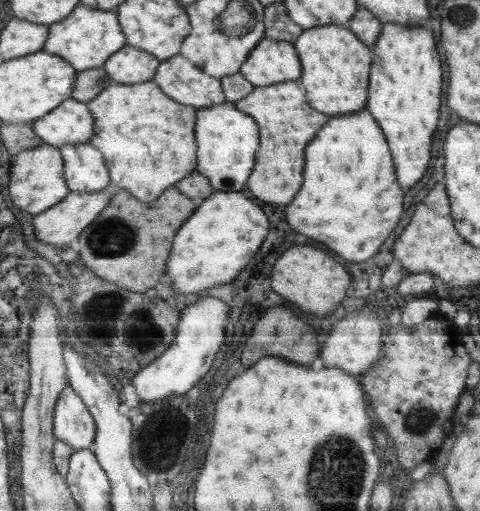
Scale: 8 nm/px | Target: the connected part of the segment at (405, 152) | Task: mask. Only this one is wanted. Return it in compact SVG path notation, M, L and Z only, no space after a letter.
M395 22L384 23L385 28L381 32L374 46L374 60L371 62L372 94L367 97L368 110L372 110L372 116L380 126L384 126L384 134L388 134L388 142L392 142L392 158L396 158L396 170L400 170L400 186L404 192L408 192L426 172L430 162L430 146L432 146L432 134L438 124L440 116L440 104L442 104L442 60L436 52L436 40L432 36L430 28L424 26L407 26Z

